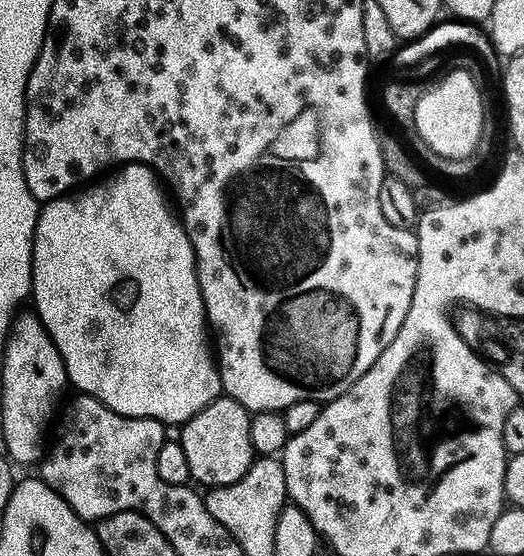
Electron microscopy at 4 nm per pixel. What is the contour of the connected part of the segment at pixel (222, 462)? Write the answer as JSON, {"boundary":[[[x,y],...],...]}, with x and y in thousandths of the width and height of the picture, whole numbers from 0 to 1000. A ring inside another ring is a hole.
{"boundary":[[[433,710],[408,716],[385,739],[351,759],[342,773],[345,779],[340,781],[340,791],[347,811],[355,811],[363,854],[376,874],[437,872],[469,854],[485,827],[477,797],[479,759],[473,736]]]}

